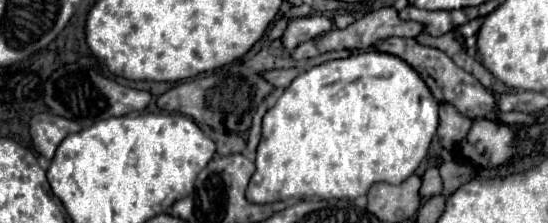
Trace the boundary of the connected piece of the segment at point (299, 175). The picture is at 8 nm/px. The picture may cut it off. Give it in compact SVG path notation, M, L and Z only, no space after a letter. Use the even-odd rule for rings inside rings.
M370 50L355 51L343 60L331 60L331 62L313 66L311 70L301 72L291 82L291 86L279 96L277 104L263 118L263 136L261 136L261 144L257 148L255 174L247 188L247 200L257 202L257 204L269 204L269 202L287 200L287 198L309 198L309 196L313 196L313 198L357 198L357 196L367 194L367 190L377 182L399 184L399 182L407 180L419 168L423 158L427 156L427 150L431 146L431 140L433 140L437 124L439 124L437 110L439 110L439 104L435 102L427 84L419 78L419 74L411 66L407 66L407 62L403 62L401 58L395 58L393 54Z

